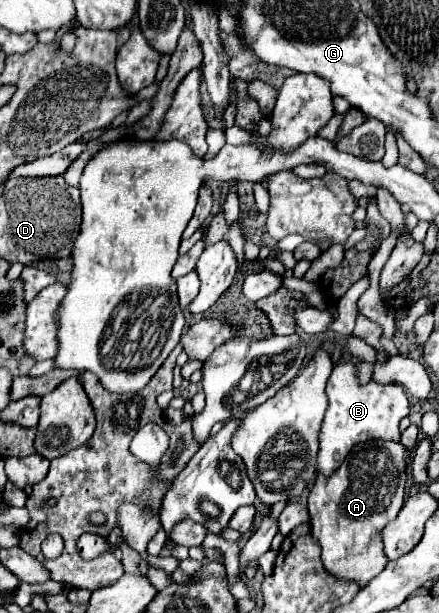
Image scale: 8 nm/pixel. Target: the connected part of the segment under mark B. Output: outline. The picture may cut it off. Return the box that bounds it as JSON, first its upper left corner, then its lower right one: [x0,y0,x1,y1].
[316,365,410,475]

